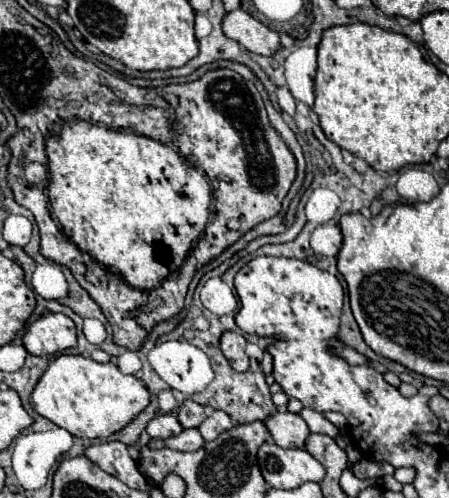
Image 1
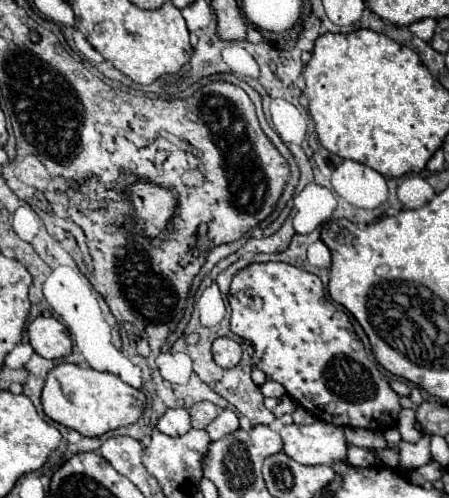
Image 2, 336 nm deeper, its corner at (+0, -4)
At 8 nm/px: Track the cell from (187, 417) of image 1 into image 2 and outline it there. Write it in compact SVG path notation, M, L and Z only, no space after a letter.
M198 402L190 408L190 416L192 428L206 428L218 416L218 408L212 402Z

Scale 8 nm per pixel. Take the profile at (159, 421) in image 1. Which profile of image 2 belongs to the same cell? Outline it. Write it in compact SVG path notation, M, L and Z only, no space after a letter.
M184 408L168 410L164 416L158 420L156 428L166 434L166 436L182 436L190 430L190 414Z

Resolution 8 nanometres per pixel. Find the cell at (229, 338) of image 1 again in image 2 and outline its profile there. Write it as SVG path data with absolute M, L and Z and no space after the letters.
M216 338L212 344L214 362L222 368L234 368L242 358L242 348L230 338Z

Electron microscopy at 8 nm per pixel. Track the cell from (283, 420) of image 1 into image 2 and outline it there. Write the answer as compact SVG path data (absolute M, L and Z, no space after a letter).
M316 422L310 426L290 424L280 430L284 452L300 464L326 464L346 460L346 440L340 426Z

